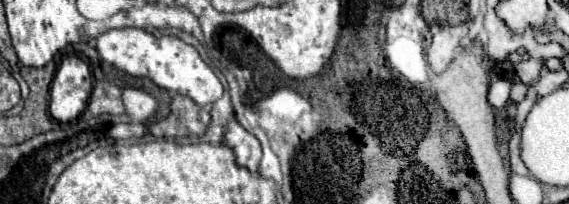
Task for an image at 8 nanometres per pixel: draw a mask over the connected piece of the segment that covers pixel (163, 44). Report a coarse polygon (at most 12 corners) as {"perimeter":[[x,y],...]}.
{"perimeter":[[136,27],[96,39],[104,61],[200,107],[224,89],[192,45]]}

